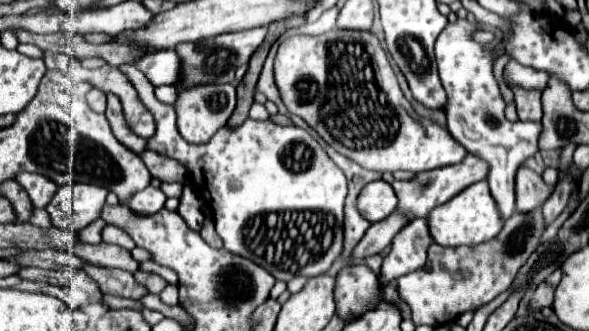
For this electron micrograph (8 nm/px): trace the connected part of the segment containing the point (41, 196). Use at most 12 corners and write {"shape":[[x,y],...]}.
{"shape":[[20,171],[16,181],[34,207],[46,207],[58,189],[50,179]]}

